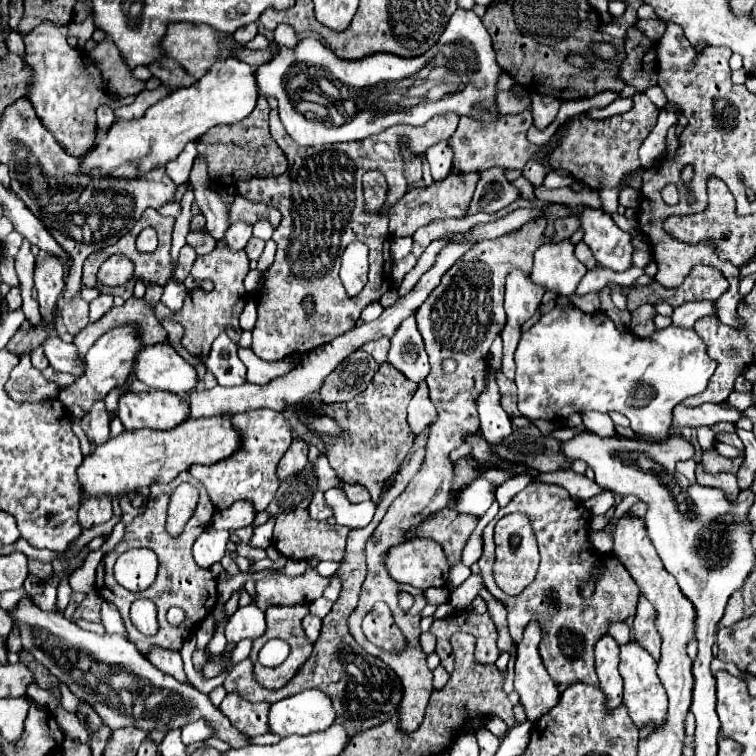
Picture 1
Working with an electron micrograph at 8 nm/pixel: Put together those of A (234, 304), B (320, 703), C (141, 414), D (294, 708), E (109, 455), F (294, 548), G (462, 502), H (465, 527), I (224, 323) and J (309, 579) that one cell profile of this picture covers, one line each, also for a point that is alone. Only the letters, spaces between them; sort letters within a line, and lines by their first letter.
A I
B D
C
E
F
G
H
J

